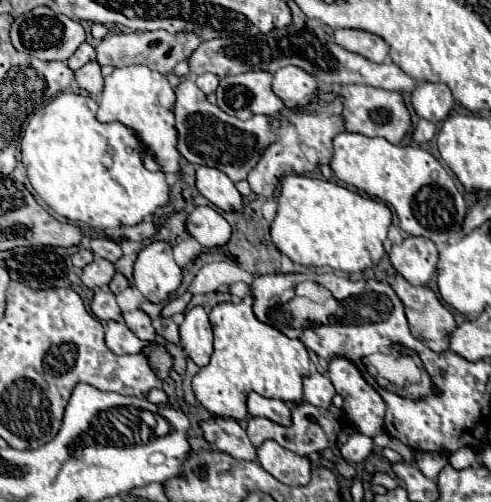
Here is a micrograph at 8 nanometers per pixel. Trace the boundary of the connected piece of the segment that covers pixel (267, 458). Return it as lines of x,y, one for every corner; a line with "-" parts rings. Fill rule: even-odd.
264,440
256,448
256,454
260,466
276,480
290,486
304,486
310,482
310,462
304,456
282,448
278,442

